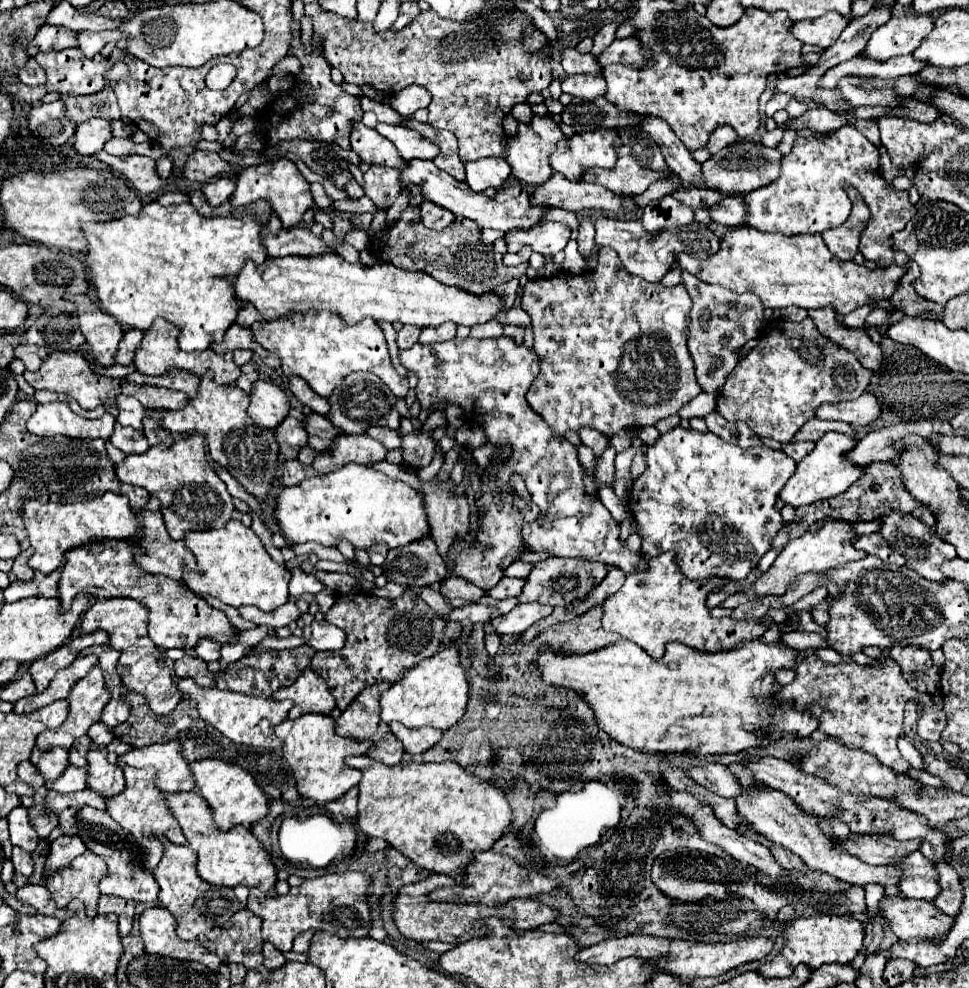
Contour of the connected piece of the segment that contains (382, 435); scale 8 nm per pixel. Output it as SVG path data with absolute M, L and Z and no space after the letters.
M370 426L370 430L366 430L368 436L372 436L374 440L382 442L386 446L386 450L394 450L400 448L400 434L396 430L390 428L378 428L378 426Z

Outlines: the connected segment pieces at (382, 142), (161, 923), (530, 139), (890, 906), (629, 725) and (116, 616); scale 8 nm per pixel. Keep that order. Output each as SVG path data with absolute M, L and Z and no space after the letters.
M354 122L354 130L350 134L350 146L362 162L382 164L382 166L392 166L392 168L404 166L404 160L394 150L394 144L382 138L374 128L364 126L362 122Z
M164 906L146 908L140 916L140 936L144 940L146 952L176 960L194 960L208 966L210 970L218 970L220 958L214 952L208 952L200 942L180 940L174 928L174 916Z
M534 114L530 124L518 122L518 130L514 136L504 136L502 144L504 144L504 158L506 162L510 162L512 168L512 178L520 184L530 184L530 186L538 186L540 182L548 180L552 176L552 168L548 158L556 152L556 144L558 140L566 139L567 137L560 132L558 124L552 120L550 114L546 116L538 116Z
M884 896L880 900L880 914L900 940L942 938L952 926L952 918L936 910L932 902L926 900Z
M618 640L602 650L590 654L560 654L550 648L550 644L540 646L536 654L536 670L542 680L554 688L574 690L594 712L598 728L602 728L612 740L648 752L692 752L698 756L704 754L722 754L722 752L740 752L744 748L756 746L764 732L770 730L768 716L778 716L780 712L780 730L794 732L798 736L810 736L818 728L818 720L808 712L796 712L790 704L772 700L770 692L774 686L776 668L794 668L798 650L792 650L784 642L766 644L760 640L750 640L730 652L700 652L678 642L666 644L666 652L660 660L650 658L640 646L630 640Z
M110 598L110 600L96 600L82 616L82 632L108 632L108 646L120 652L120 660L116 670L120 674L124 690L138 692L146 698L146 704L154 714L170 714L176 704L180 702L182 694L172 680L170 668L164 664L164 652L152 644L148 638L148 610L130 598Z

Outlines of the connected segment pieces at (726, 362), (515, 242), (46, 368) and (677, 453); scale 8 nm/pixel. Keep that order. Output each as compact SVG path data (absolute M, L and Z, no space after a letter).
M682 272L682 282L692 298L690 324L688 324L688 350L696 364L696 378L704 392L718 394L724 386L728 372L738 364L734 352L742 348L748 340L758 338L764 328L764 306L754 294L736 294L722 286L712 286L696 276Z
M542 222L534 230L510 230L504 234L508 252L518 252L522 246L532 246L534 252L542 254L546 260L552 260L554 254L562 252L570 240L570 228L560 222Z
M54 352L46 358L46 362L42 362L38 372L24 372L26 382L34 388L34 390L50 390L50 392L62 392L68 394L70 398L74 398L84 410L94 410L96 406L104 404L104 406L112 406L116 402L116 396L122 392L128 392L128 384L126 380L116 380L110 376L100 376L94 374L88 366L88 360L80 354L80 352Z
M676 426L662 434L654 444L646 448L646 470L634 480L630 492L630 512L638 524L642 536L642 552L658 556L662 552L676 552L678 566L688 578L720 576L728 580L742 580L758 564L758 560L770 550L770 542L782 528L782 516L774 510L778 492L784 482L794 474L796 462L782 450L768 446L740 448L722 442L712 432L696 432Z

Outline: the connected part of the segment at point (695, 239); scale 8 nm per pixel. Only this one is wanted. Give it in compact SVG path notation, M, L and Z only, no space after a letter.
M598 218L596 220L596 246L600 248L612 248L618 252L624 268L630 274L636 274L648 282L660 282L662 276L672 268L676 262L678 252L686 252L694 258L708 258L710 254L718 252L720 238L700 222L690 222L682 228L672 228L668 232L662 232L658 236L646 234L640 222L622 222L622 220L610 220L610 218Z

